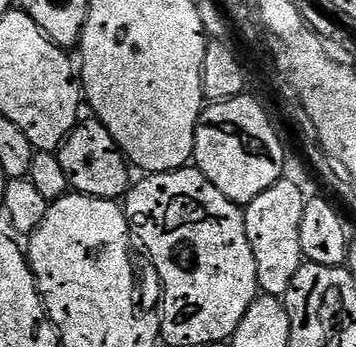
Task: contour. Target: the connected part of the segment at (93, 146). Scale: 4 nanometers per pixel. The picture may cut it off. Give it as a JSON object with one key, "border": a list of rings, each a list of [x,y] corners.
{"border":[[[94,118],[80,119],[75,129],[68,134],[57,150],[61,167],[65,169],[67,187],[72,193],[92,196],[102,200],[122,201],[133,187],[132,165],[129,163],[118,142],[109,134],[107,127]]]}

